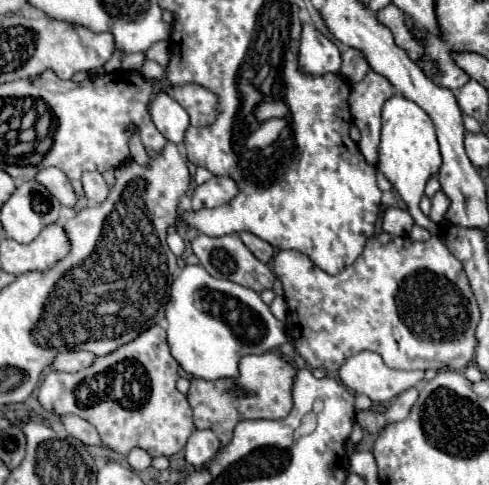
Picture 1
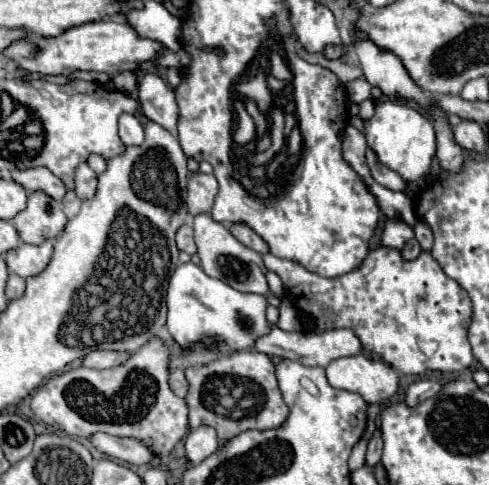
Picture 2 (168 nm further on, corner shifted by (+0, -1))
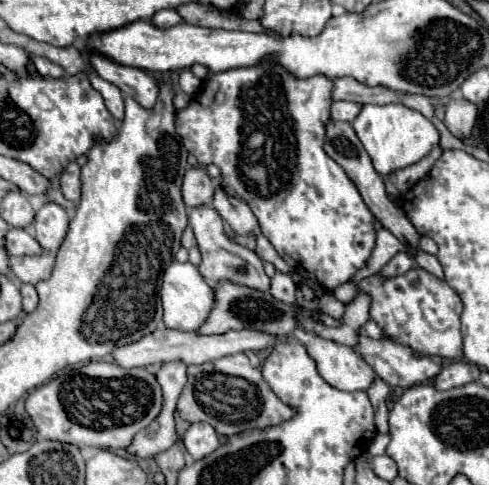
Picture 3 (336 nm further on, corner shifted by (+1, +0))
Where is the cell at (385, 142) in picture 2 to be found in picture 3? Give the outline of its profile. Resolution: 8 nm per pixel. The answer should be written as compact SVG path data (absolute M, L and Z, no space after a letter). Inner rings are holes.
M401 103L389 105L363 105L361 113L353 121L353 129L369 153L373 167L379 175L387 175L395 169L403 169L425 159L431 149L439 143L439 133L429 119L419 111L413 111Z

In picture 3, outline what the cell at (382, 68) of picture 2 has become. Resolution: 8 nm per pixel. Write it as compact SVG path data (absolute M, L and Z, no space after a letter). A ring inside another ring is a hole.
M337 100L331 105L331 117L335 121L353 121L361 111L361 105L350 101Z

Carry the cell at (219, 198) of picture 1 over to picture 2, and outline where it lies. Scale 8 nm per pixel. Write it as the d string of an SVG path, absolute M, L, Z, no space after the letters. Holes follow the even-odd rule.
M202 172L192 174L188 180L188 198L186 198L188 212L194 216L210 212L216 194L218 194L218 182L212 174Z

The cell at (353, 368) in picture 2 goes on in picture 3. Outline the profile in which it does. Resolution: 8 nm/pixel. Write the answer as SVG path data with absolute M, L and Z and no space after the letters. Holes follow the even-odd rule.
M299 327L293 335L303 339L303 345L315 359L321 377L331 387L341 391L367 391L375 381L375 371L351 347L315 337Z

